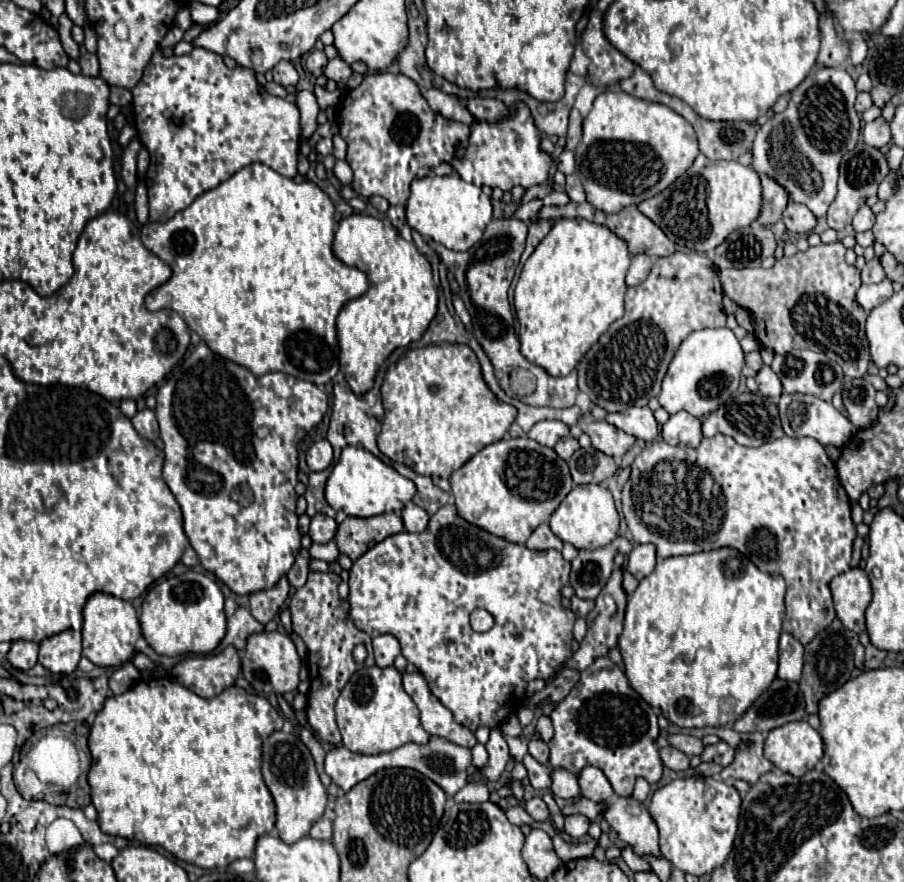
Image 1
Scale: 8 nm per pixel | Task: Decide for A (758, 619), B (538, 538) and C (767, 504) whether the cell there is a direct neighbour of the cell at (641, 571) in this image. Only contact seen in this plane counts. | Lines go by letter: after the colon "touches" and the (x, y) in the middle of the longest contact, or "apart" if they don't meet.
A: touches (650, 572)
B: apart
C: touches (650, 543)

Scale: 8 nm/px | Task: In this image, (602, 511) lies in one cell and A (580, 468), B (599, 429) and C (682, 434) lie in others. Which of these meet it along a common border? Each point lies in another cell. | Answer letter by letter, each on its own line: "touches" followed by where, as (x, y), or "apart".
A: touches (590, 483)
B: apart
C: apart

